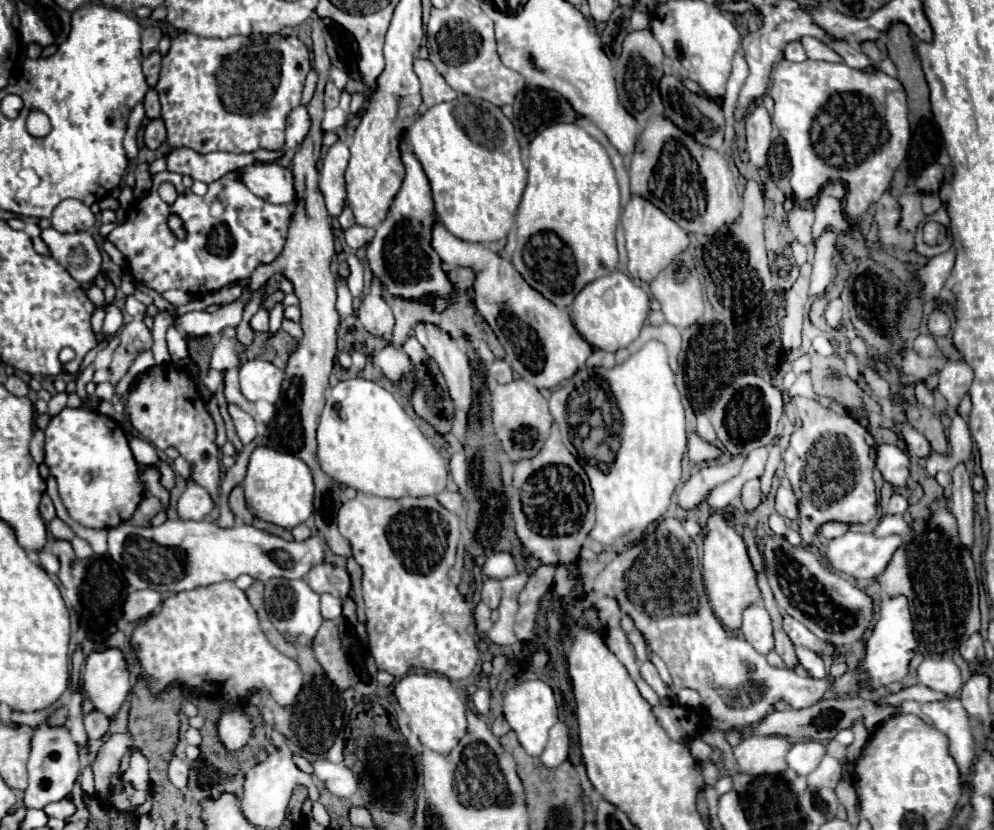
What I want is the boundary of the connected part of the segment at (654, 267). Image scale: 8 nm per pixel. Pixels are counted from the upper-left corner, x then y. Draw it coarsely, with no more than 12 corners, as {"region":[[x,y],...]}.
{"region":[[642,195],[626,203],[628,273],[650,283],[688,247]]}

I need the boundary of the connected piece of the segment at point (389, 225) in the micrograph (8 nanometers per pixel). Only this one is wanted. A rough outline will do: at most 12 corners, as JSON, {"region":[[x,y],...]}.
{"region":[[406,139],[406,177],[366,247],[390,295],[442,313],[454,283],[432,249],[430,181]]}

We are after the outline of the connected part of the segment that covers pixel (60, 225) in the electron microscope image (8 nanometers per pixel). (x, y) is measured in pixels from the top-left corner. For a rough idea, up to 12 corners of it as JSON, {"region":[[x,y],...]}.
{"region":[[64,199],[50,217],[60,233],[88,231],[94,213]]}

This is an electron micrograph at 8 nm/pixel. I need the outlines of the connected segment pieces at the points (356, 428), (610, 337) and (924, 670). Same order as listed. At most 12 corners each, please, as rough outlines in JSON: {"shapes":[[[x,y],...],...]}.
{"shapes":[[[330,389],[318,461],[376,497],[436,497],[444,457],[392,393]],[[626,273],[584,287],[570,311],[592,347],[640,335],[650,301]],[[924,659],[922,685],[946,695],[962,689],[960,669],[952,659]]]}

